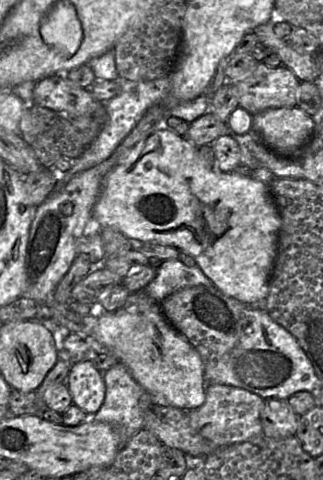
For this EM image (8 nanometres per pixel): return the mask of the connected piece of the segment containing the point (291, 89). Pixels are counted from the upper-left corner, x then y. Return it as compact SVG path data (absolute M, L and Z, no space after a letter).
M258 62L250 76L235 83L239 107L251 115L269 108L295 106L300 81L287 67L280 65L269 67L263 62Z

